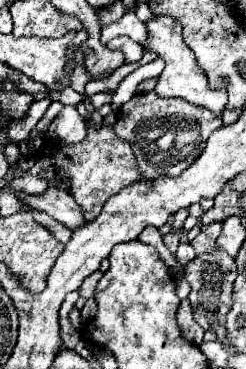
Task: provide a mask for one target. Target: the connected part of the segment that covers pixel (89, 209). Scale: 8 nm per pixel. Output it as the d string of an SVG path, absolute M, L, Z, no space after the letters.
M90 126L86 138L78 144L52 144L52 156L56 158L56 170L66 172L72 180L70 194L82 206L86 222L92 222L100 214L110 196L140 178L130 144L116 138L112 126L102 126L100 130Z

